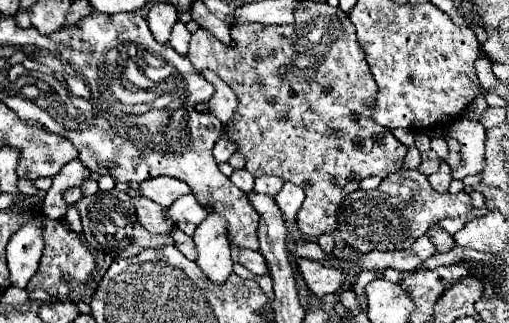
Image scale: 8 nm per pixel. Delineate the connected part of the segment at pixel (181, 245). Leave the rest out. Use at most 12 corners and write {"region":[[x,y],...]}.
{"region":[[172,231],[174,245],[196,261],[196,243],[184,231]]}

